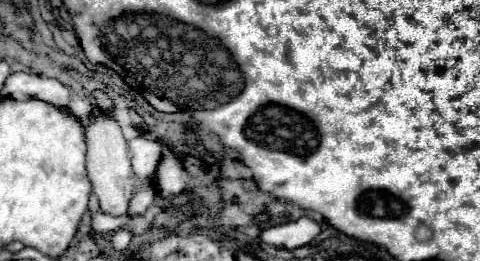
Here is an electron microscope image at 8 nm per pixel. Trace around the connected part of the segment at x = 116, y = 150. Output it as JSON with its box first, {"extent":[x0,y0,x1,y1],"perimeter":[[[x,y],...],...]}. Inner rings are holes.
{"extent":[82,89,132,217],"perimeter":[[[96,89],[92,95],[96,99],[96,107],[92,115],[82,123],[86,143],[88,143],[88,153],[86,153],[88,177],[94,193],[100,199],[102,213],[120,217],[120,215],[126,215],[128,201],[132,197],[132,163],[128,157],[128,141],[114,117],[114,103],[110,95],[106,95],[106,91],[102,89]]]}

